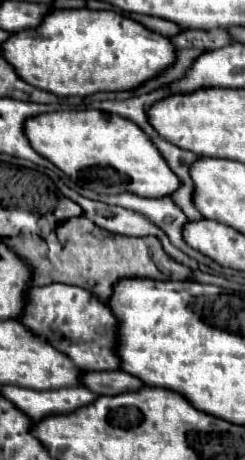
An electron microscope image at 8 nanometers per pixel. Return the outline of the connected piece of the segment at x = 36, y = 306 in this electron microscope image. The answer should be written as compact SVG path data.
M49 284L41 288L29 288L25 292L25 306L17 318L33 334L47 338L61 354L67 354L79 370L117 370L119 360L113 354L115 348L115 318L109 308L93 294L79 286Z

